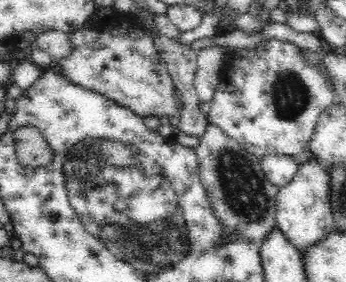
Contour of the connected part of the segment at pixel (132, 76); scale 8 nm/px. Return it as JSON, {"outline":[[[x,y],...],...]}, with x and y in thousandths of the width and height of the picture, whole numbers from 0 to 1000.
{"outline":[[[405,85],[393,99],[329,92],[324,121],[312,99],[254,106],[237,96],[202,113],[197,145],[202,188],[153,223],[173,241],[173,266],[202,291],[376,383],[405,415],[483,408],[491,418],[517,408],[520,383],[503,348],[506,298],[457,174]]]}

